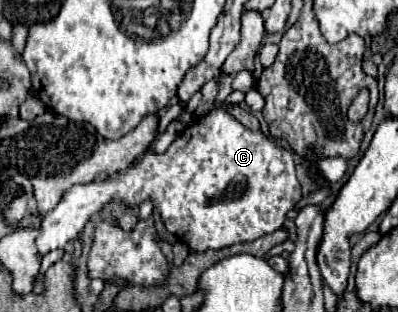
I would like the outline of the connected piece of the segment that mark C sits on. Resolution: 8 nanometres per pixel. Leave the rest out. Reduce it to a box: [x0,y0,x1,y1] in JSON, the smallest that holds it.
[35,109,301,257]

